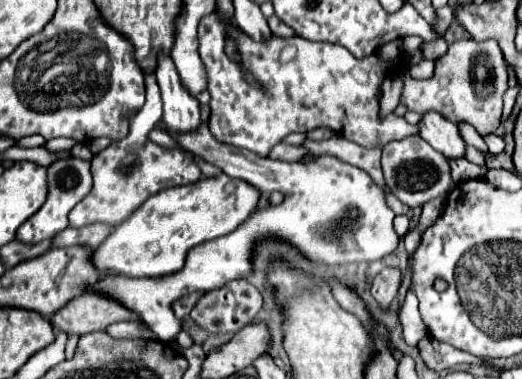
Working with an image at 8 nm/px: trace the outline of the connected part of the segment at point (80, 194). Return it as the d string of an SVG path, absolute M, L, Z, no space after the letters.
M69 158L69 160L59 160L55 164L49 166L49 194L47 194L47 202L17 230L17 240L27 242L27 244L37 244L45 238L51 238L55 234L59 234L61 230L65 230L69 226L69 212L73 210L73 206L77 202L81 202L93 186L91 180L91 172L89 172L89 162L81 160L81 158Z

